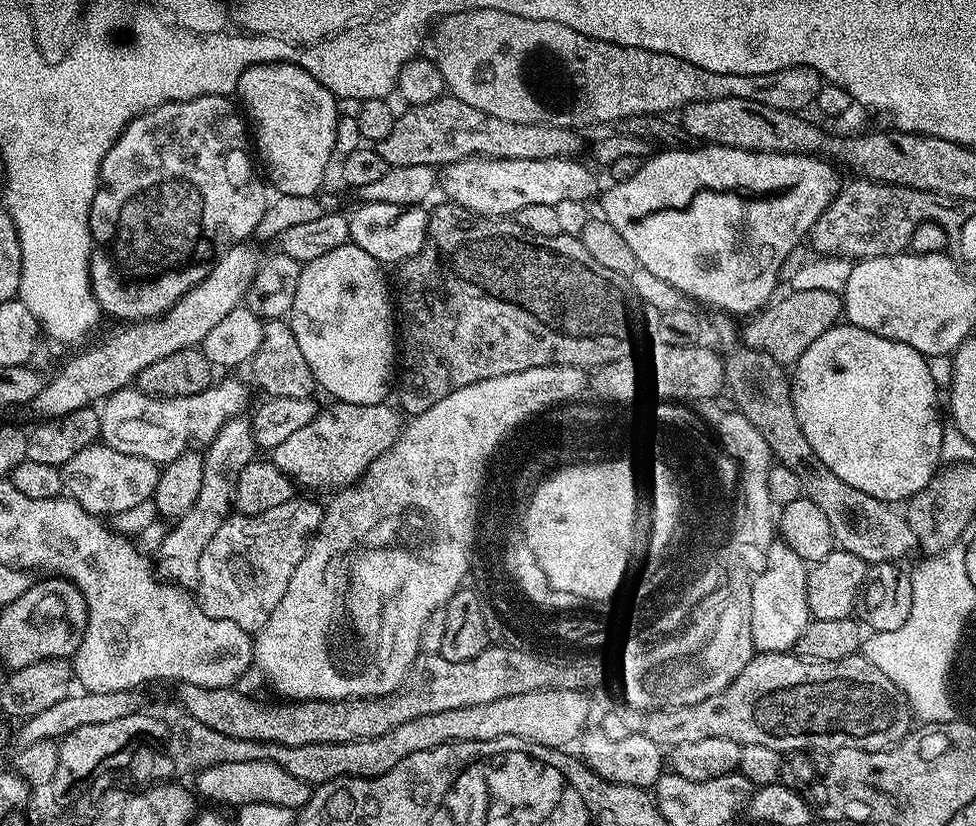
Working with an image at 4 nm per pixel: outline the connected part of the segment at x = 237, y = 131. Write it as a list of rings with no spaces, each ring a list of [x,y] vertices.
[[[199,96],[189,100],[171,100],[169,104],[160,104],[157,108],[146,110],[141,116],[133,118],[124,127],[122,134],[114,142],[114,146],[110,146],[110,150],[102,162],[100,185],[96,187],[94,202],[90,206],[88,215],[92,235],[89,274],[92,279],[93,296],[97,300],[101,313],[105,317],[113,316],[116,320],[124,320],[120,322],[139,322],[152,320],[155,316],[169,312],[192,287],[198,282],[202,282],[202,278],[206,278],[212,265],[226,249],[231,248],[233,244],[247,241],[249,239],[247,236],[253,235],[270,199],[269,189],[266,184],[266,189],[264,189],[263,183],[265,184],[265,181],[262,179],[261,169],[258,167],[253,149],[250,147],[249,125],[246,123],[241,109],[229,97]]]

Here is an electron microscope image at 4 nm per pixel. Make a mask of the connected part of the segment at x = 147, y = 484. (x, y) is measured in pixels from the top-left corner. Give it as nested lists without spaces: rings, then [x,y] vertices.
[[[103,442],[78,450],[78,454],[74,454],[74,458],[70,458],[70,462],[60,468],[64,480],[63,491],[74,502],[78,502],[82,510],[101,518],[116,517],[120,512],[138,506],[140,502],[153,499],[160,471],[154,462],[134,454],[122,454],[122,450],[114,450]]]

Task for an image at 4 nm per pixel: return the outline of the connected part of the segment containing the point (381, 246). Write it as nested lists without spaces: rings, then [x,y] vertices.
[[[360,202],[357,205],[353,212],[347,213],[349,241],[366,250],[366,254],[381,266],[399,266],[424,245],[430,215],[427,207],[419,204],[394,206],[390,202]]]

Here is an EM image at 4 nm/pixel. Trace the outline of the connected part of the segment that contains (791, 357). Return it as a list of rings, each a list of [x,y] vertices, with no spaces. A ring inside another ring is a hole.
[[[830,290],[789,291],[787,295],[785,300],[777,299],[770,311],[761,311],[747,321],[749,324],[744,332],[743,343],[749,349],[768,353],[780,364],[795,366],[816,339],[822,338],[826,330],[841,323],[844,302],[837,293]]]

